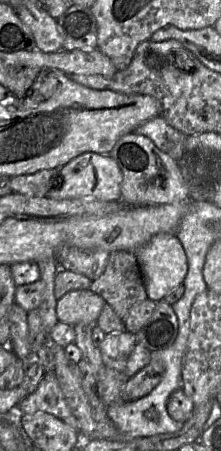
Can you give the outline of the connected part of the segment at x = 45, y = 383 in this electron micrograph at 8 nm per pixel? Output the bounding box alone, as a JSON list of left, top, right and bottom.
[16,372,79,432]

